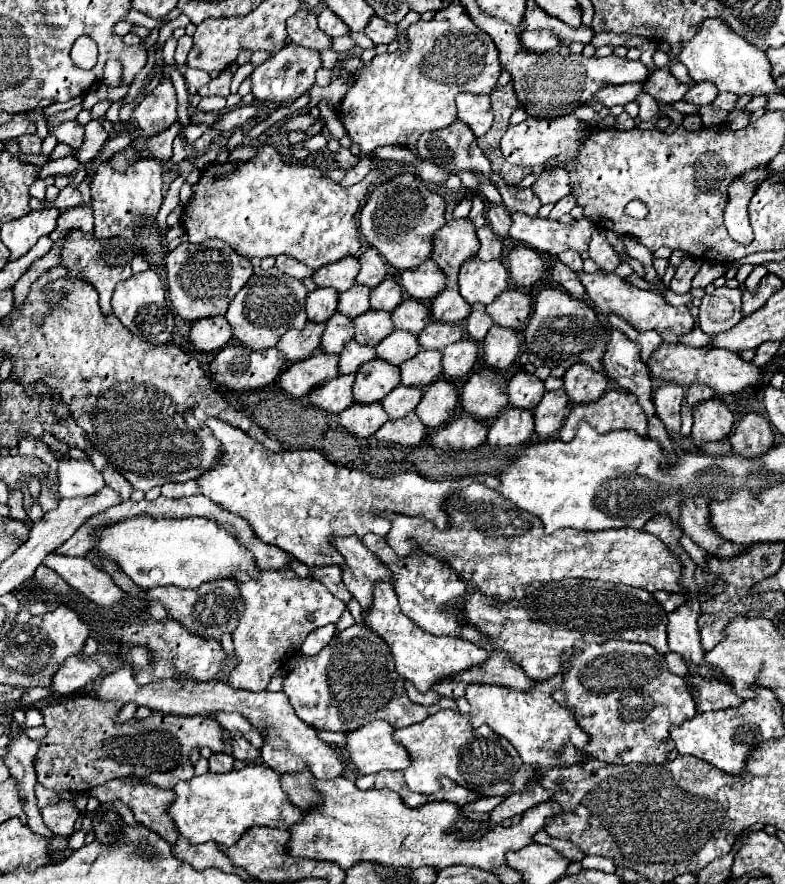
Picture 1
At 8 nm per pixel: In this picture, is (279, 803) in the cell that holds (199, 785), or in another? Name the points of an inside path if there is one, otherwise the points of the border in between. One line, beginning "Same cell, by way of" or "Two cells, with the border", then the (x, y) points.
Same cell, by way of (251, 800), (270, 793)

